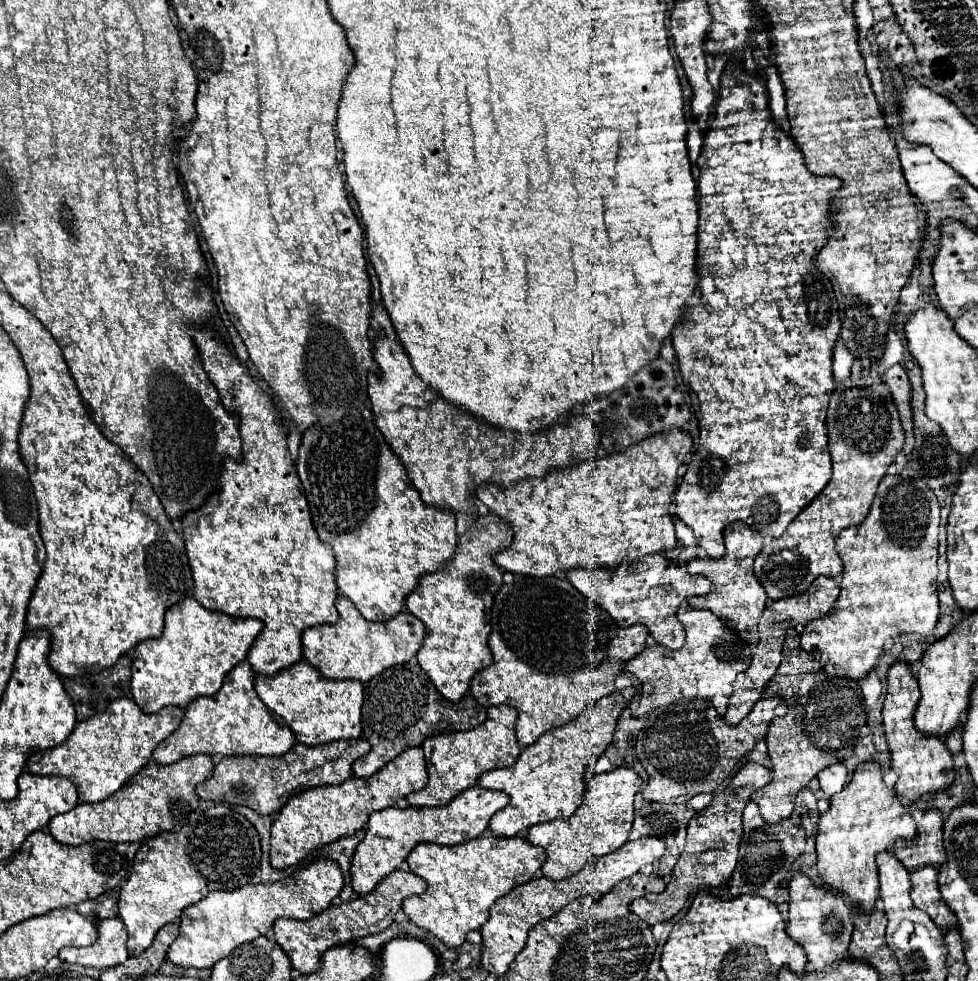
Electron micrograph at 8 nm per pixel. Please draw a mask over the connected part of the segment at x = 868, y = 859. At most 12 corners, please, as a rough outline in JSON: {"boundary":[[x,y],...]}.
{"boundary":[[858,766],[820,816],[824,888],[870,914],[880,894],[876,856],[916,824]]}

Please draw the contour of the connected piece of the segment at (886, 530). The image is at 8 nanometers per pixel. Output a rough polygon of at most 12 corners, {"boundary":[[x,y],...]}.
{"boundary":[[886,474],[846,528],[840,596],[800,646],[862,680],[934,634],[934,492]]}

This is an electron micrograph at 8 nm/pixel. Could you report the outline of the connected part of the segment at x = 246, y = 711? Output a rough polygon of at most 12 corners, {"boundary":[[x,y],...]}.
{"boundary":[[242,660],[152,754],[284,756],[292,730]]}

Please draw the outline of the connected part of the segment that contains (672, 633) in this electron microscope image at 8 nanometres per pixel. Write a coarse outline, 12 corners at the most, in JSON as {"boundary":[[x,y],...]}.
{"boundary":[[664,554],[568,580],[620,628],[644,624],[680,650],[676,610],[710,580]]}

